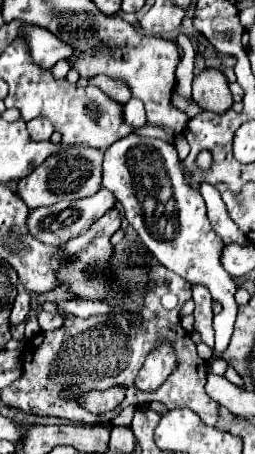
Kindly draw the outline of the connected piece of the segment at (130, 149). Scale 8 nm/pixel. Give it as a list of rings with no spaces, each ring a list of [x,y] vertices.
[[[128,135],[128,139],[120,139],[104,151],[102,185],[114,193],[128,223],[138,231],[142,243],[164,267],[184,277],[190,285],[208,287],[212,297],[222,303],[224,309],[214,317],[214,351],[220,353],[232,337],[238,307],[234,301],[236,285],[220,263],[224,241],[210,227],[206,203],[198,191],[192,191],[186,185],[178,163],[180,159],[174,145],[162,139]]]

